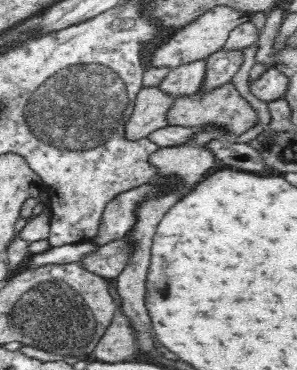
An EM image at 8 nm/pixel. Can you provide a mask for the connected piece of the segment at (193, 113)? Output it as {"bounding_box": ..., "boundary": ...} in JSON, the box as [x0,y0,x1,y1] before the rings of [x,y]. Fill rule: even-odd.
{"bounding_box":[166,83,259,138],"boundary":[[[227,83],[207,94],[198,91],[191,96],[181,96],[173,101],[166,112],[167,125],[177,127],[223,126],[233,138],[247,133],[259,125],[257,110],[245,98],[241,97],[231,83]]]}

